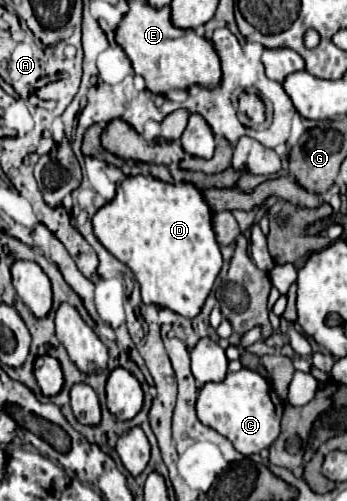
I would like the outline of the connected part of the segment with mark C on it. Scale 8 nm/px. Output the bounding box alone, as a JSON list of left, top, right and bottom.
[196,368,284,454]

